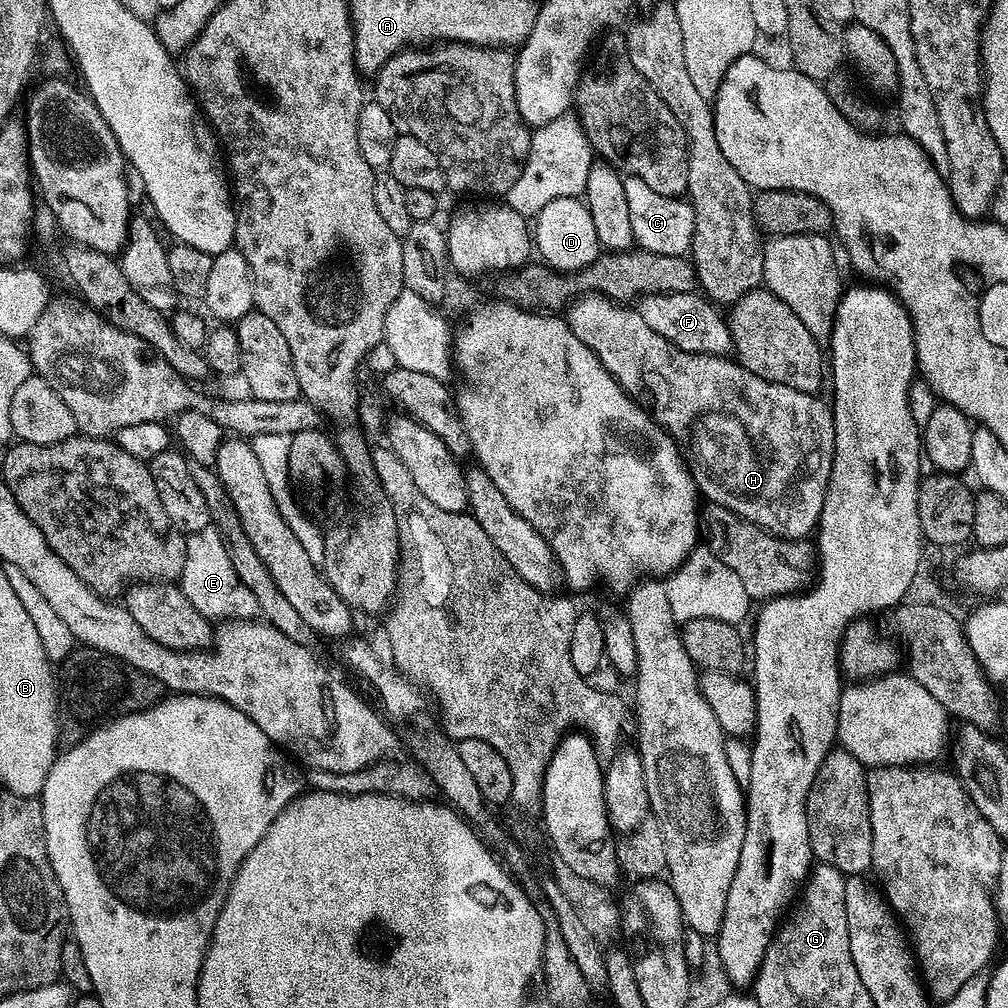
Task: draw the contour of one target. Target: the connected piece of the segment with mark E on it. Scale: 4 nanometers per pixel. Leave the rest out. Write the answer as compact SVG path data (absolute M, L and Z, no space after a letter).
M209 526L191 533L186 539L186 566L178 581L180 588L190 598L190 606L213 622L229 620L250 620L259 613L258 598L250 592L246 582L234 570L228 548L220 529Z

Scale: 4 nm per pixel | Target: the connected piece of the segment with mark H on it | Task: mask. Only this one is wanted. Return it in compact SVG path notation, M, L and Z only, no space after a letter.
M585 294L571 301L566 309L566 319L570 330L574 330L578 342L586 342L586 346L590 346L590 350L594 350L594 354L602 362L602 366L606 366L606 370L610 370L610 374L623 386L624 391L635 397L637 401L647 402L646 407L652 417L671 434L672 441L680 447L684 463L688 466L688 473L696 483L696 491L707 503L722 506L736 516L741 516L748 523L765 528L770 535L781 536L784 540L803 540L811 537L817 531L822 506L826 502L826 490L830 482L832 463L836 453L832 409L825 401L823 404L819 400L821 398L819 395L775 384L766 378L758 378L758 374L746 370L743 364L732 358L690 354L686 350L666 342L666 338L662 338L662 334L650 330L650 326L646 326L646 322L642 322L640 313L635 307L625 306L623 303L608 299L607 296Z

